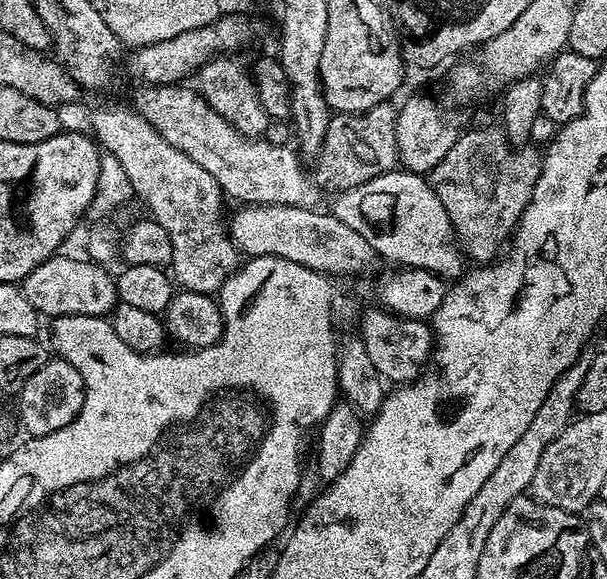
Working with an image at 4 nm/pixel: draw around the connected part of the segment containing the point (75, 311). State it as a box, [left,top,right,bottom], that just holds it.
[21,255,117,319]

